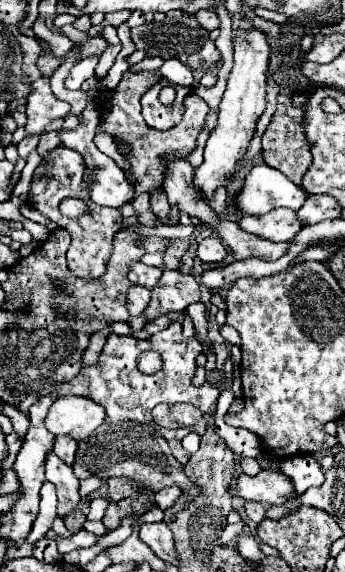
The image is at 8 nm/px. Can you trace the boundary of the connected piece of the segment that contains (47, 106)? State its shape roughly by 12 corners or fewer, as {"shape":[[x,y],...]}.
{"shape":[[48,77],[32,83],[26,131],[42,133],[52,119],[70,113],[70,103],[52,95]]}

